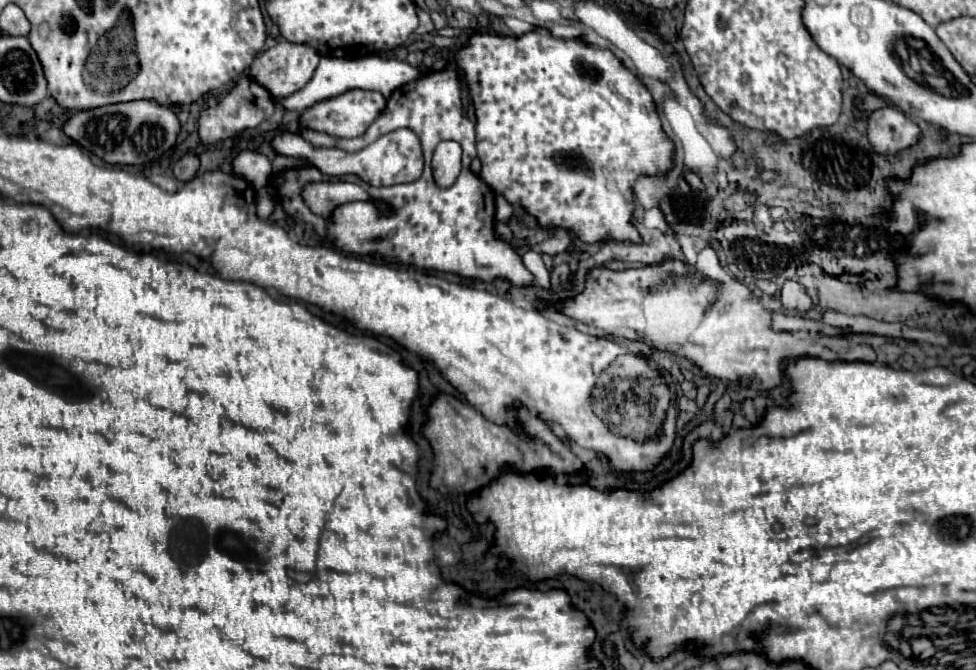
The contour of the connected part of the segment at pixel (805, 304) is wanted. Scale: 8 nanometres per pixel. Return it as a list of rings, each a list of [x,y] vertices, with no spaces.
[[[788,279],[782,285],[782,307],[788,311],[808,311],[814,307],[814,303],[808,291],[800,287],[800,283]]]

